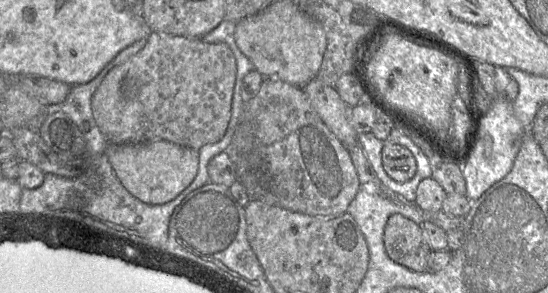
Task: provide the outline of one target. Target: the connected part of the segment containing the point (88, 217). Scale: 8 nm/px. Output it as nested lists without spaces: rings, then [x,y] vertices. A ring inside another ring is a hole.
[[[224,19],[215,29],[202,37],[204,42],[226,43],[234,54],[237,70],[232,95],[231,117],[223,137],[215,143],[204,145],[199,150],[197,175],[192,183],[175,199],[164,204],[147,204],[135,198],[122,185],[103,152],[98,155],[85,155],[85,168],[77,177],[65,178],[53,174],[44,174],[39,187],[33,189],[21,187],[20,211],[73,219],[166,250],[169,224],[174,209],[189,193],[209,182],[208,163],[215,155],[228,148],[244,110],[241,85],[244,76],[255,70],[255,66],[237,47],[234,39],[235,28],[235,22]]]

